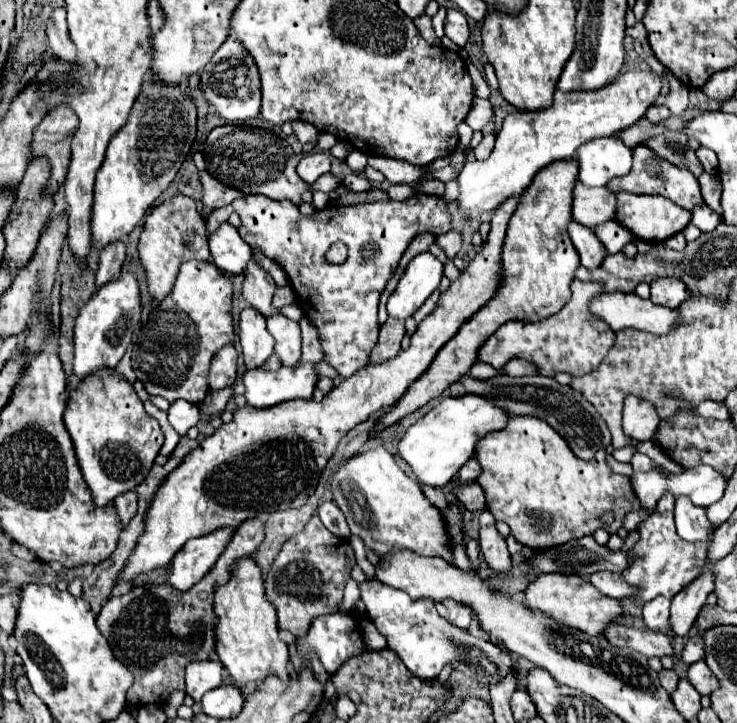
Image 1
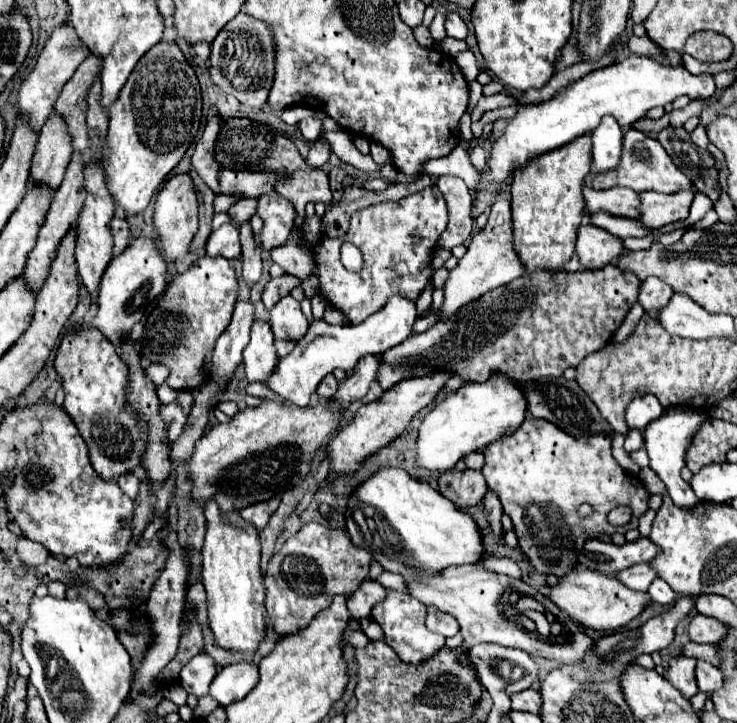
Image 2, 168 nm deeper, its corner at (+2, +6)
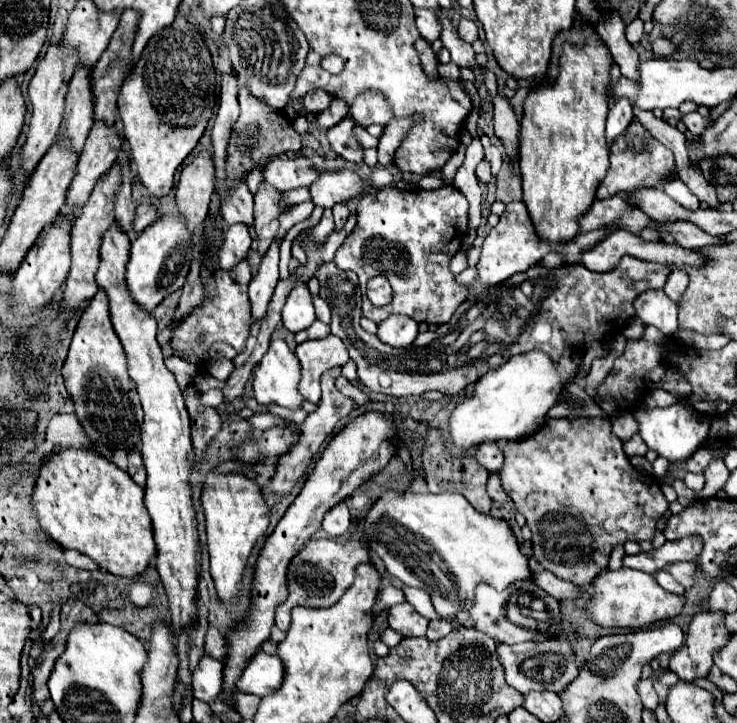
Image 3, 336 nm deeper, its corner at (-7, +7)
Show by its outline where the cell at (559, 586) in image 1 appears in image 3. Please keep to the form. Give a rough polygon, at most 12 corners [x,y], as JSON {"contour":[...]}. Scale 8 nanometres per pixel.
{"contour":[[606,569],[586,611],[602,627],[676,617],[684,595],[652,575]]}

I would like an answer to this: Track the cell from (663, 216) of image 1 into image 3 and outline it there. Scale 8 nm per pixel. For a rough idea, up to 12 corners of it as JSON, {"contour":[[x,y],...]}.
{"contour":[[672,179],[662,189],[682,207],[696,211],[698,197],[680,181]]}

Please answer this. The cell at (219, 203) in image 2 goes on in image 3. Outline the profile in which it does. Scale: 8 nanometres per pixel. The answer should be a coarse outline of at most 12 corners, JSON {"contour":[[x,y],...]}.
{"contour":[[262,165],[248,173],[245,183],[252,194],[264,179]]}

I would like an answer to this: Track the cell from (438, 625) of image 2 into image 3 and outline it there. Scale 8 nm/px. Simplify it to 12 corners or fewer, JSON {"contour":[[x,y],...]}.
{"contour":[[430,621],[426,637],[430,641],[452,631],[448,621]]}

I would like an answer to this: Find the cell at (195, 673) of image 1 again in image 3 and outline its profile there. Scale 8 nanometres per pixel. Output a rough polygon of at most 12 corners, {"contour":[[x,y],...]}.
{"contour":[[202,657],[192,675],[194,699],[222,691],[222,661]]}

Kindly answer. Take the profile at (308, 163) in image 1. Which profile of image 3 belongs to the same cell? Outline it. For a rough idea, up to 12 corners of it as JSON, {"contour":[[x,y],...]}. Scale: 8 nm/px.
{"contour":[[348,113],[328,131],[330,147],[344,159],[364,161],[354,137],[356,119]]}

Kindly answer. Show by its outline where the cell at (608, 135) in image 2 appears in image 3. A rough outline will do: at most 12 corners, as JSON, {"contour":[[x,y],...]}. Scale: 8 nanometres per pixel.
{"contour":[[616,99],[608,111],[608,141],[634,119],[630,101]]}

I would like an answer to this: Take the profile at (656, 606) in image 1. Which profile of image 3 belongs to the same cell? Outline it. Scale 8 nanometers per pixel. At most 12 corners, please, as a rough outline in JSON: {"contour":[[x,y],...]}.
{"contour":[[658,571],[656,581],[670,593],[684,593],[668,571]]}

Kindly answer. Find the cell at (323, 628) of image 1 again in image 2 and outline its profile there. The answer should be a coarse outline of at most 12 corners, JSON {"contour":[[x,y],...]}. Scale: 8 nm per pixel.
{"contour":[[351,630],[343,632],[343,642],[353,648],[369,644],[363,632]]}

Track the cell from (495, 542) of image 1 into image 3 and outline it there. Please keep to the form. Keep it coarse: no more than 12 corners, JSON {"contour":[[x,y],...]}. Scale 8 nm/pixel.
{"contour":[[490,473],[488,495],[506,503],[508,495],[500,485],[500,473]]}

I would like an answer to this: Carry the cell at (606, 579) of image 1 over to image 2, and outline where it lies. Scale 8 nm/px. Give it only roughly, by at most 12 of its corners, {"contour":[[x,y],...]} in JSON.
{"contour":[[635,564],[615,578],[635,592],[647,592],[657,578],[649,564]]}

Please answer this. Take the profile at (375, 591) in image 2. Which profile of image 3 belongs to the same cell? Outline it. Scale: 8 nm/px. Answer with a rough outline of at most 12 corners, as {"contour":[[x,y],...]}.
{"contour":[[392,585],[382,587],[378,601],[386,607],[404,603],[406,597]]}

